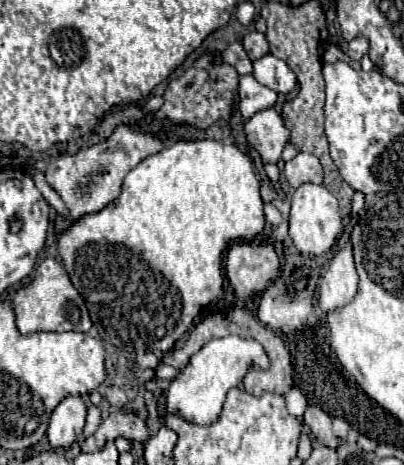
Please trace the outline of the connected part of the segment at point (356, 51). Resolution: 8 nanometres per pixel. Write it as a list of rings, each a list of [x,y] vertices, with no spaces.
[[[355,38],[349,42],[347,46],[347,54],[353,58],[353,60],[361,60],[363,54],[367,54],[369,50],[369,42],[365,38]]]

